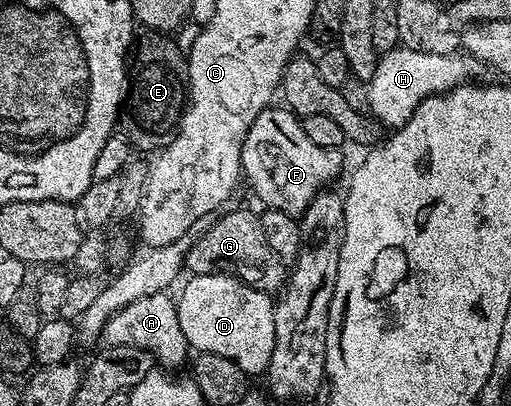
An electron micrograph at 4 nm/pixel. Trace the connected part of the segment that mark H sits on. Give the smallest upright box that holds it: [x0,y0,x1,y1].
[367,46,470,130]

